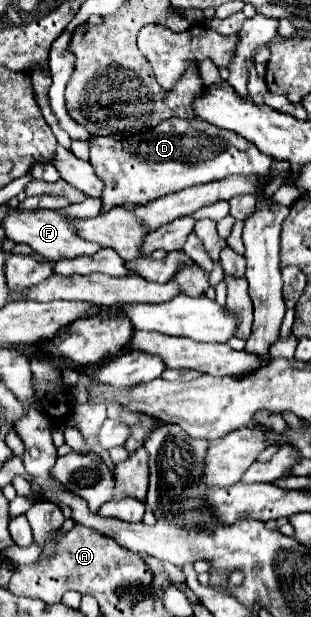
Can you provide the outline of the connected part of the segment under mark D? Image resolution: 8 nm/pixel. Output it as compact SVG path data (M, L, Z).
M166 119L158 127L128 137L90 137L90 165L104 181L102 205L112 209L122 203L148 203L160 195L176 193L190 185L202 185L230 175L258 175L270 169L272 157L232 131L212 127L202 119Z

